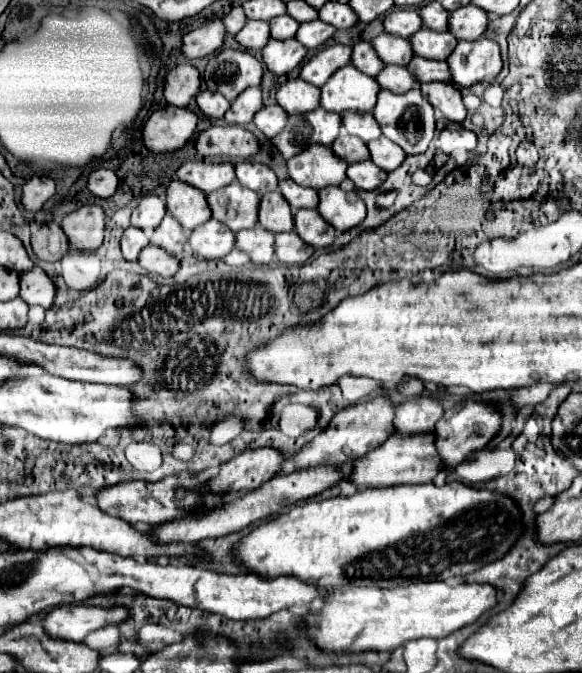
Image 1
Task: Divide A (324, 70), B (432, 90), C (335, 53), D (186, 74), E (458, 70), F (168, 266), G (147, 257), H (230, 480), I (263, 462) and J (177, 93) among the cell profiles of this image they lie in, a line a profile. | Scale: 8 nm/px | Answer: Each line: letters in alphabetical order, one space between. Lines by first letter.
A C
B
D J
E
F G
H I

